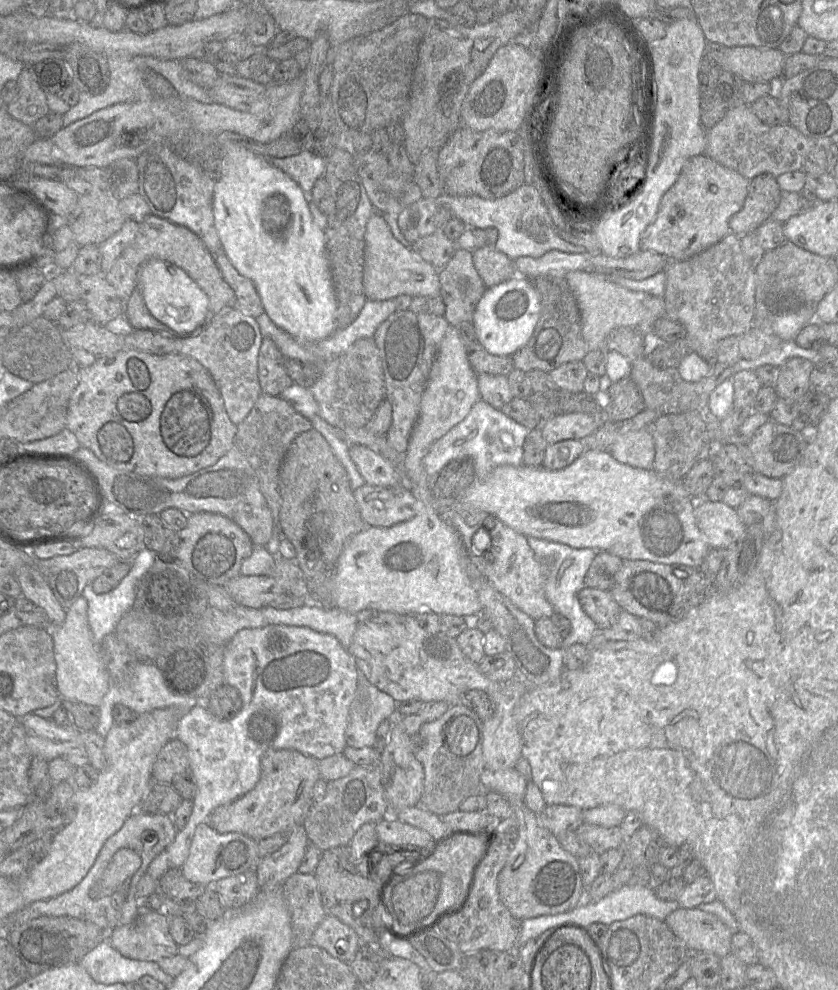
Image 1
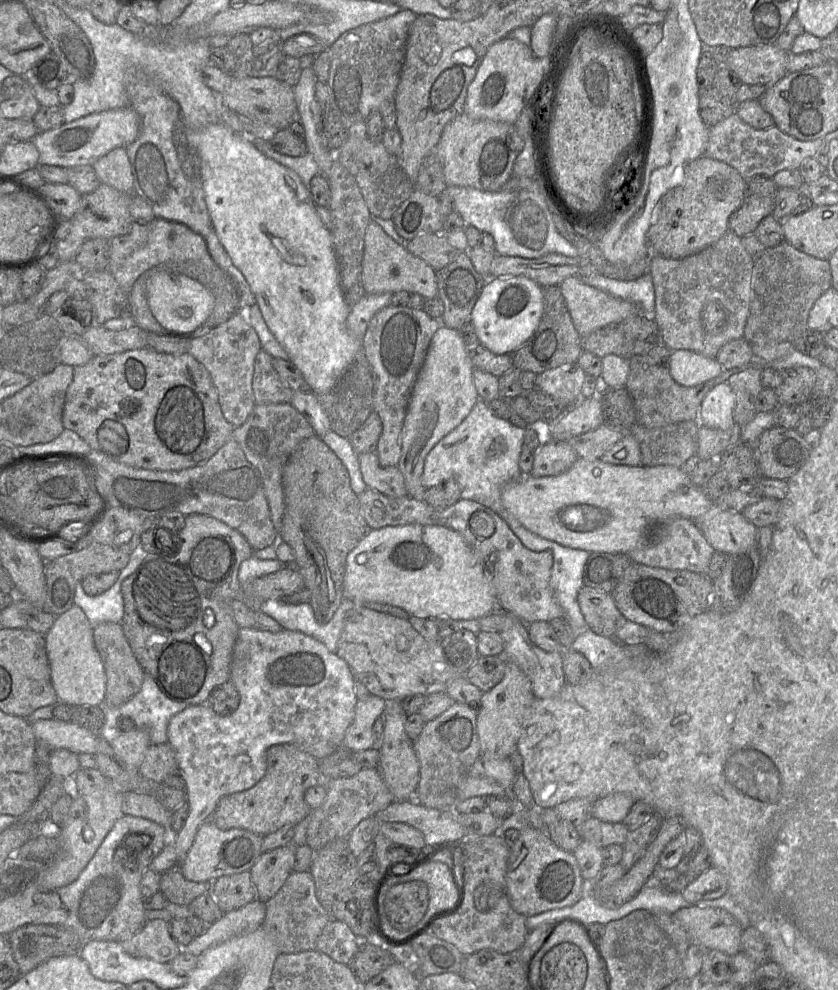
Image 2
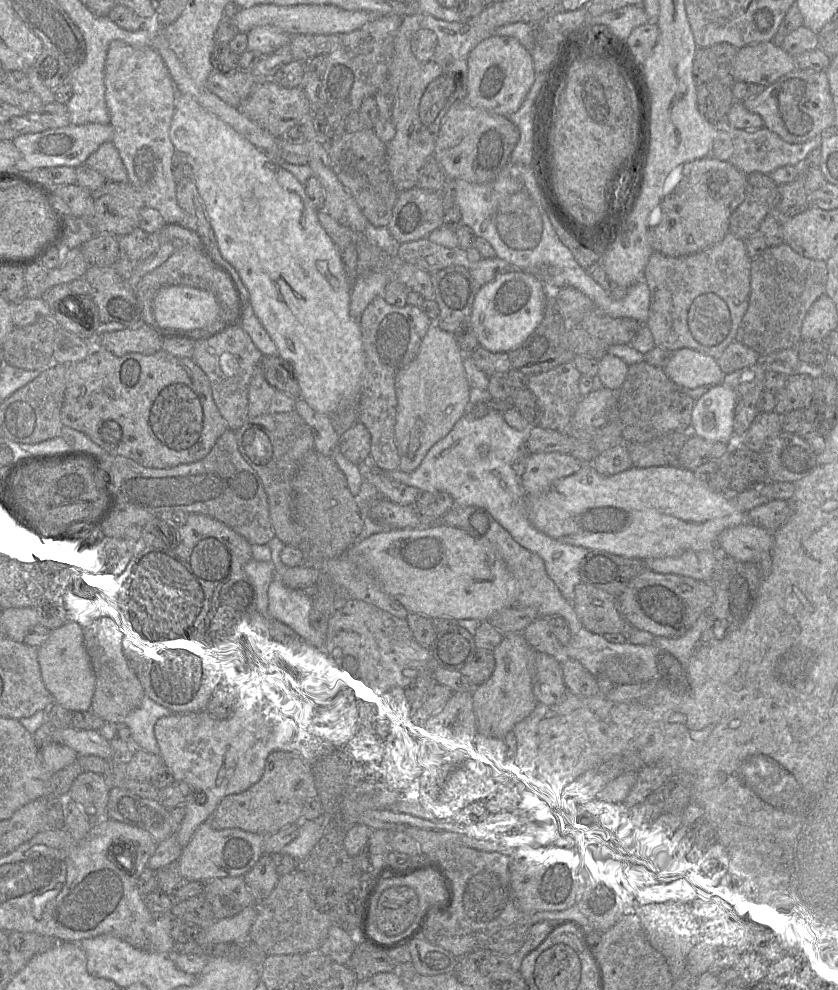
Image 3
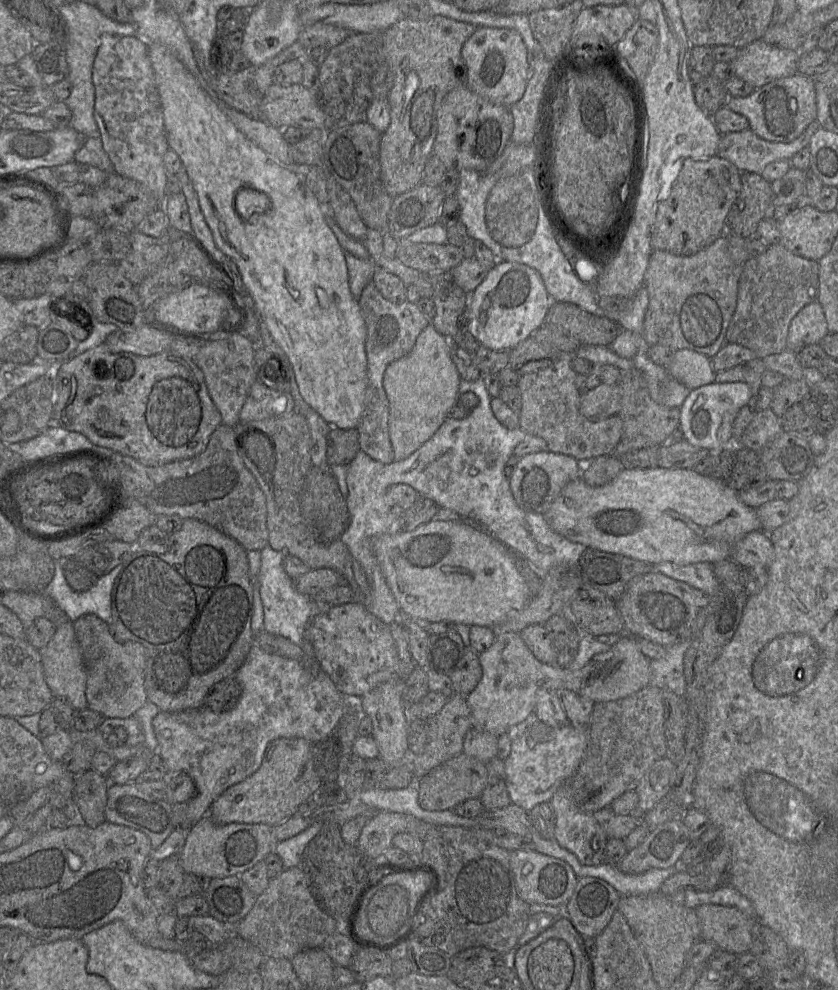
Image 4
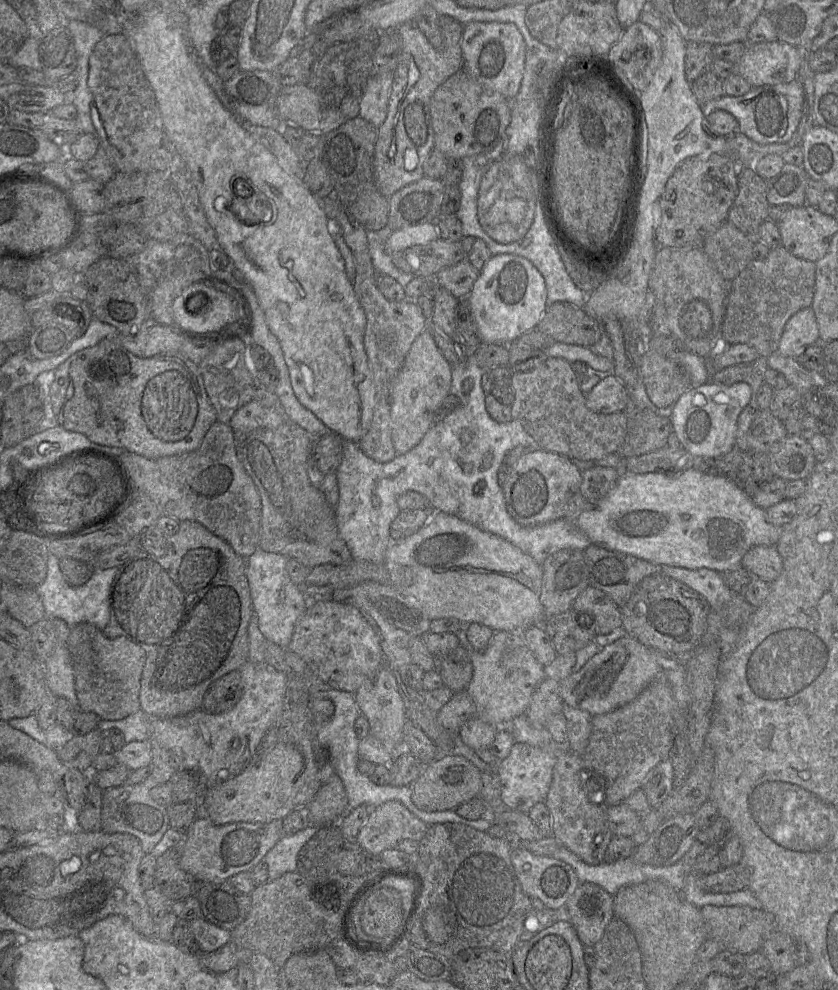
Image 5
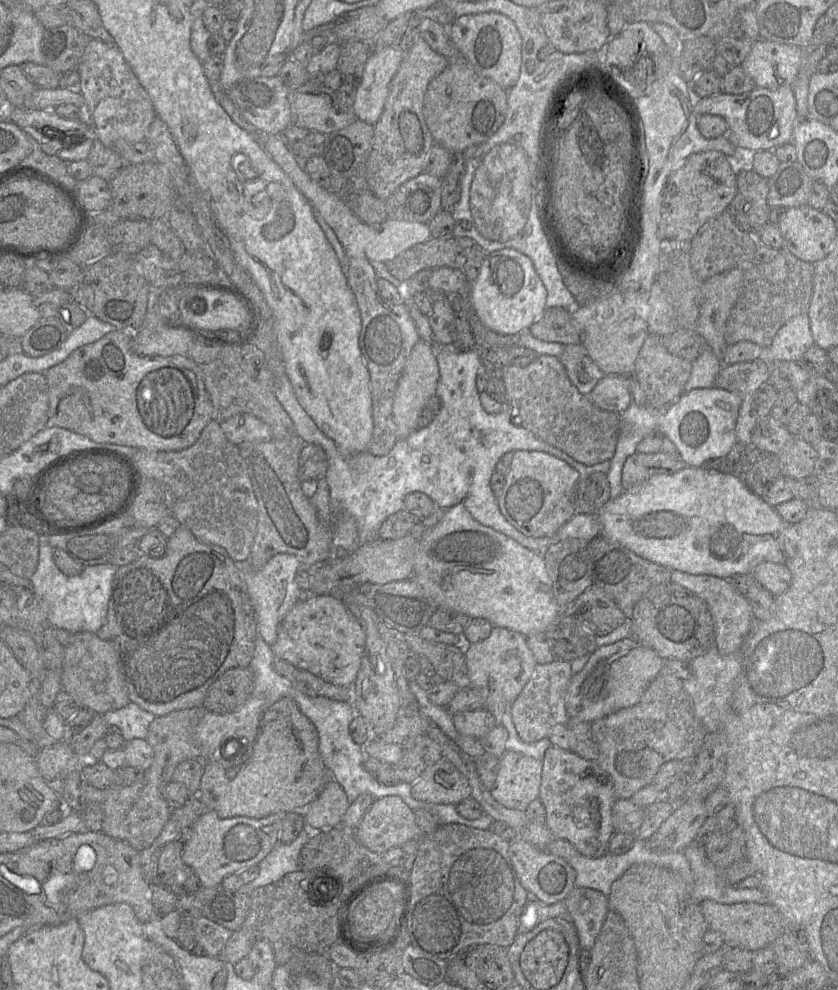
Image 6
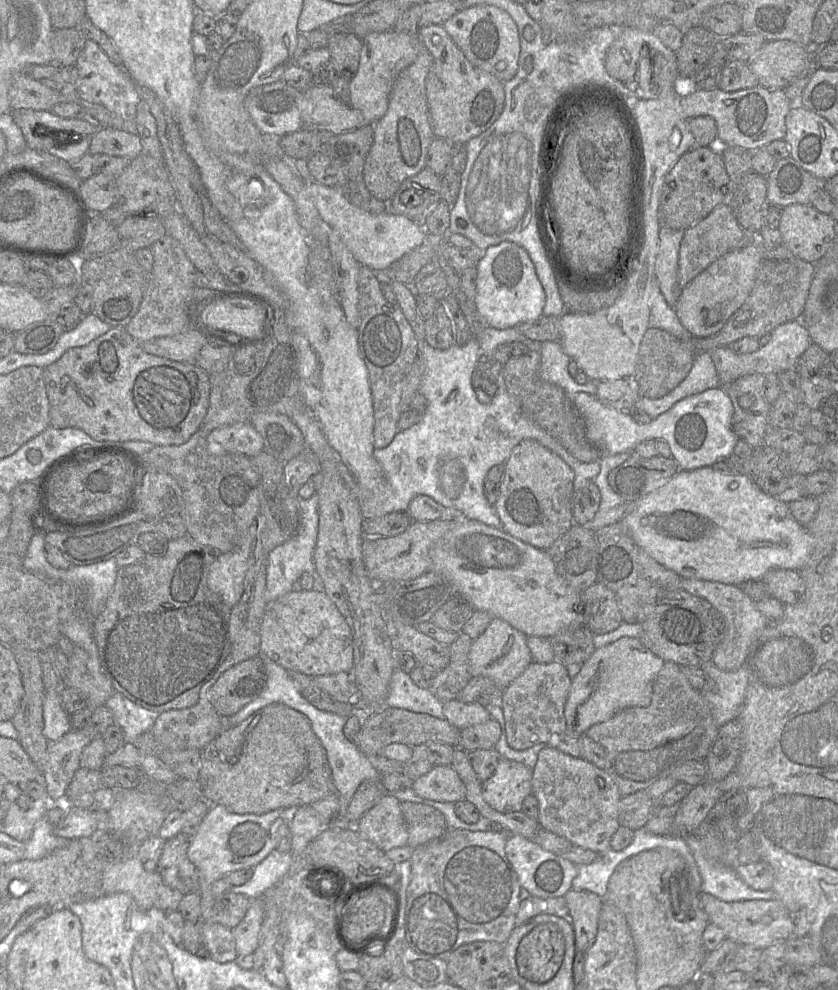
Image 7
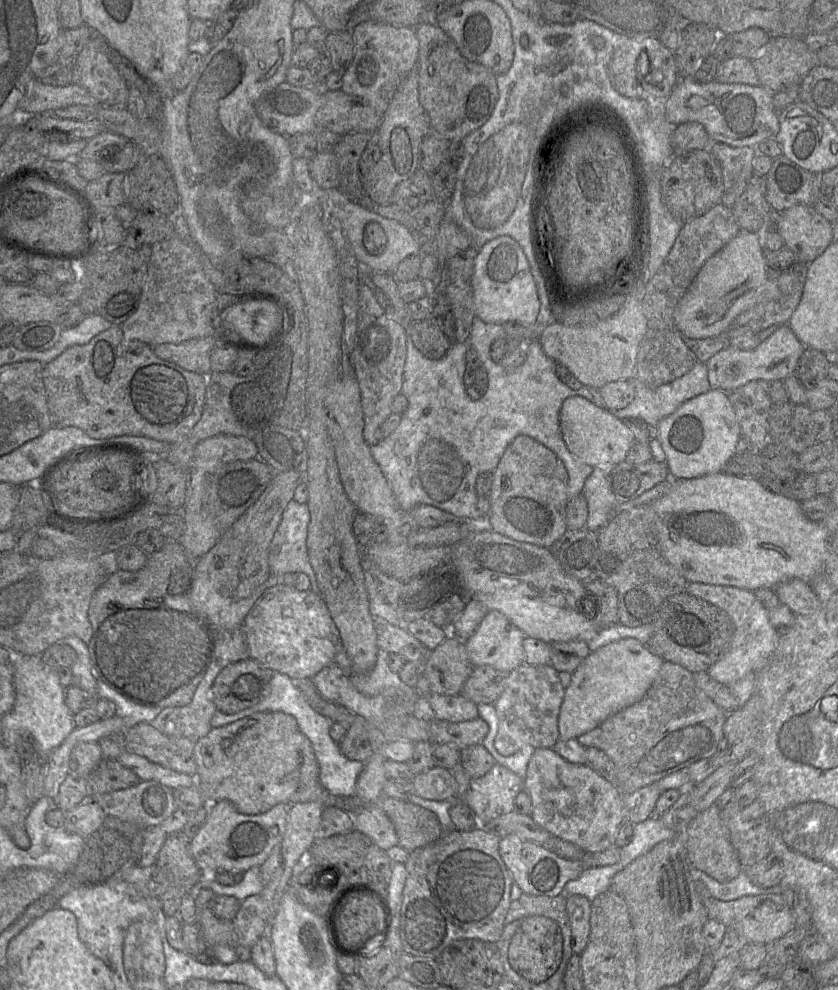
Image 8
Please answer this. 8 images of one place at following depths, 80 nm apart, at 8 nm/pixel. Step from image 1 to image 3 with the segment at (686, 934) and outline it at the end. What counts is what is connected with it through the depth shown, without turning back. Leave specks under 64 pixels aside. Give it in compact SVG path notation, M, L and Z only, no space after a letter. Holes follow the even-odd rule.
M717 904L702 905L700 907L690 906L690 908L699 927L698 944L708 944L717 949L736 950L740 954L752 950L751 924L735 910Z

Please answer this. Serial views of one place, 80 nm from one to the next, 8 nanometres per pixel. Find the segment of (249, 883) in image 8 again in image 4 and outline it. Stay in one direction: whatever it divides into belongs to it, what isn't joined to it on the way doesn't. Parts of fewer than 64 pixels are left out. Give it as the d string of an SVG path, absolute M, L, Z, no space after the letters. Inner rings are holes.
M314 822L299 834L276 842L273 852L281 858L284 869L300 866L306 846L320 832L322 826L322 822Z

